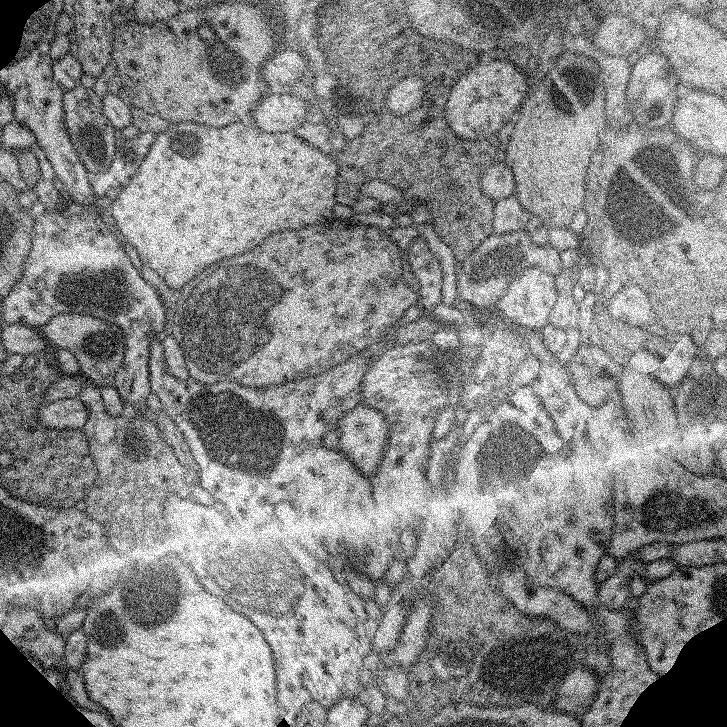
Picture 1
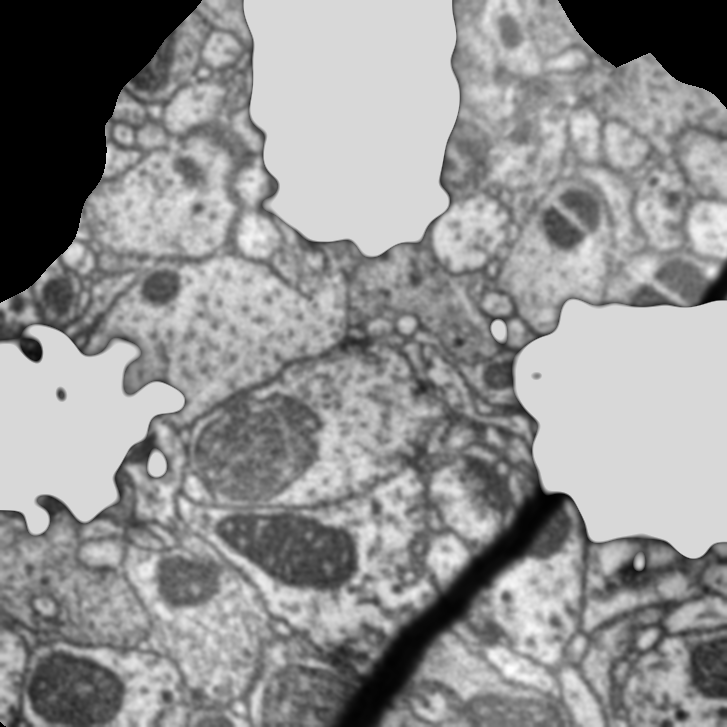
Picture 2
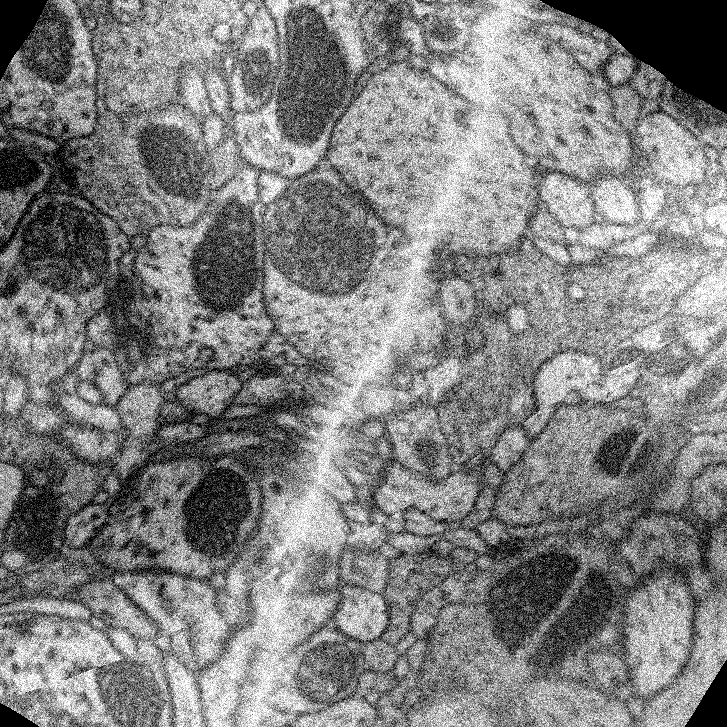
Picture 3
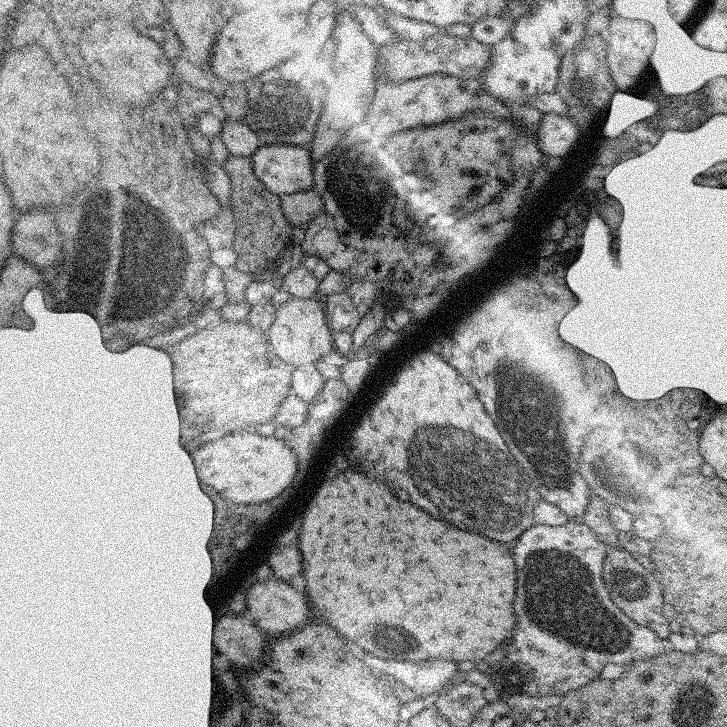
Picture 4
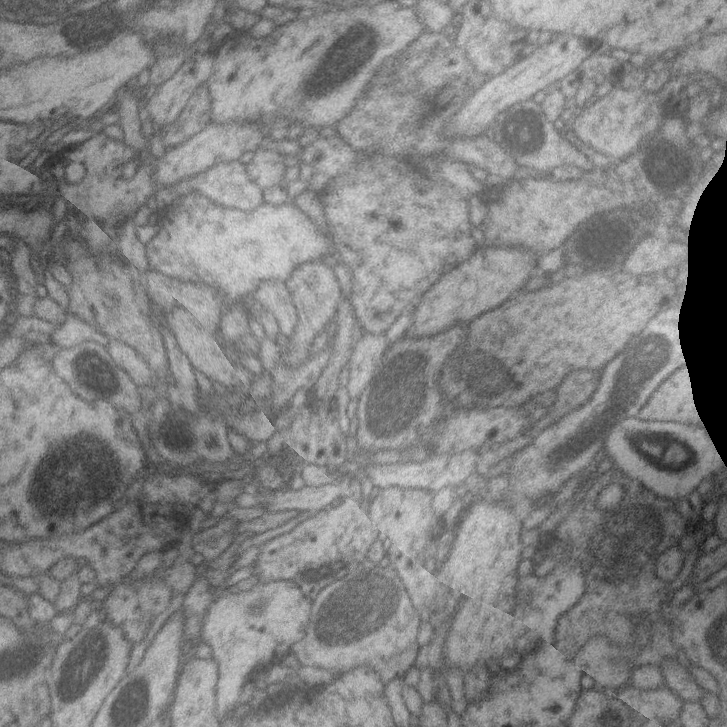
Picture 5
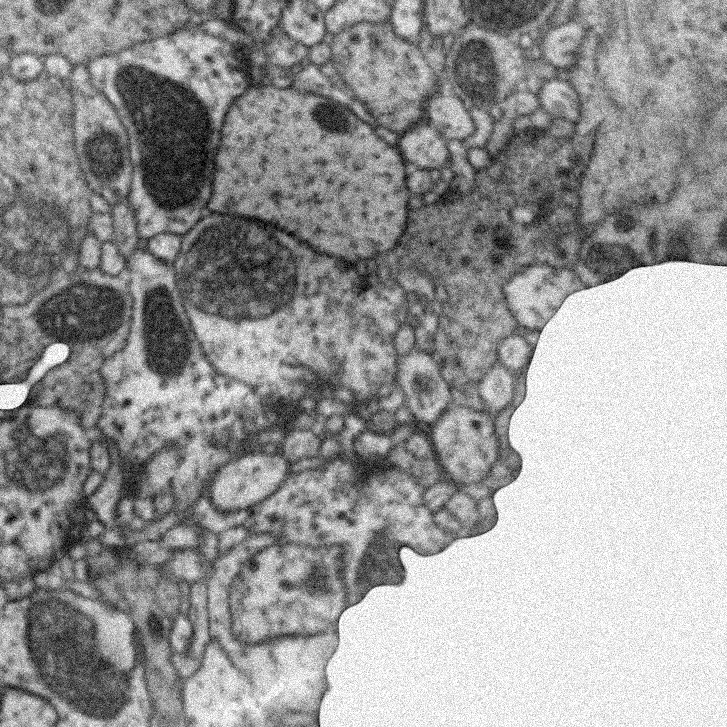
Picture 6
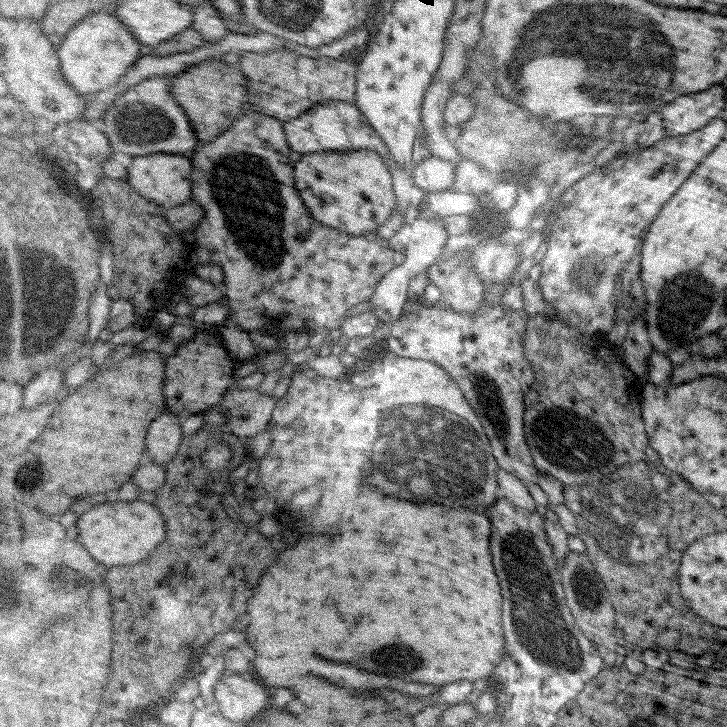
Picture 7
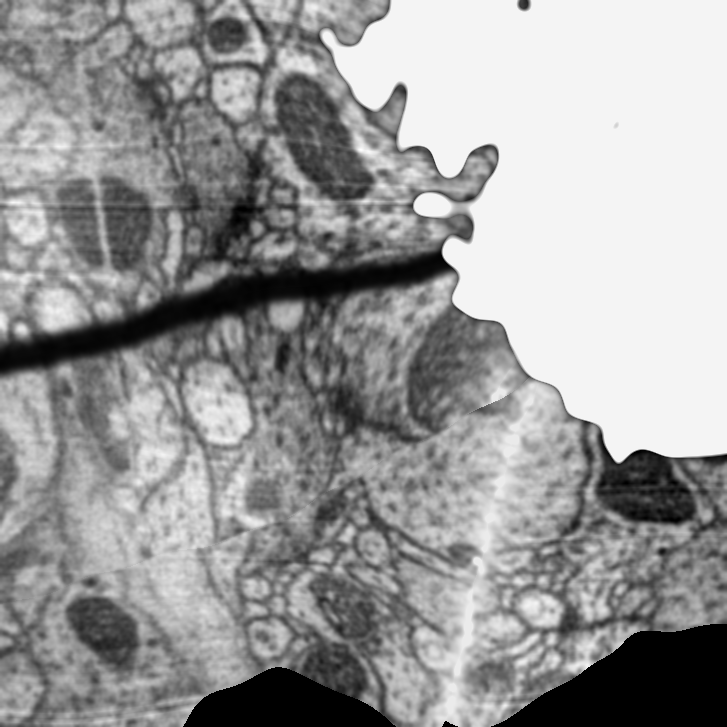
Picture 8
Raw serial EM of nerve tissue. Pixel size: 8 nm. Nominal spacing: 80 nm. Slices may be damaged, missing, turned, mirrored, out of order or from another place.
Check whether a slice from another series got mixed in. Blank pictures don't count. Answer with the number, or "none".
5

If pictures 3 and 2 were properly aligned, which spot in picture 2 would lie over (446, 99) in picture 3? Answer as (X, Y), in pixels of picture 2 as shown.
(129, 308)

